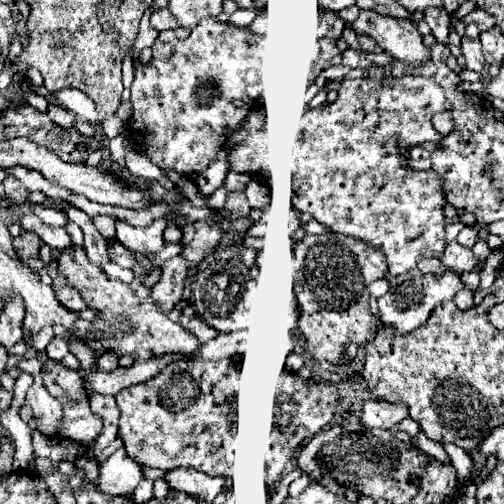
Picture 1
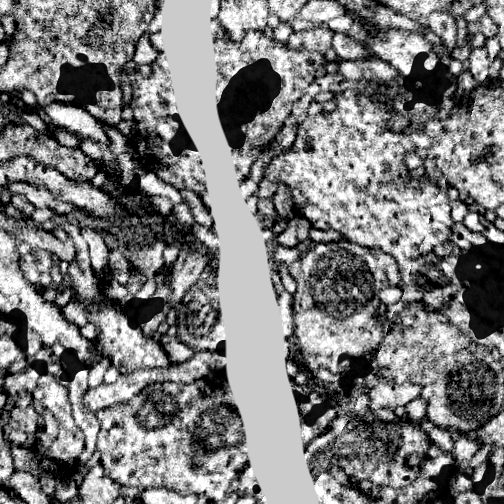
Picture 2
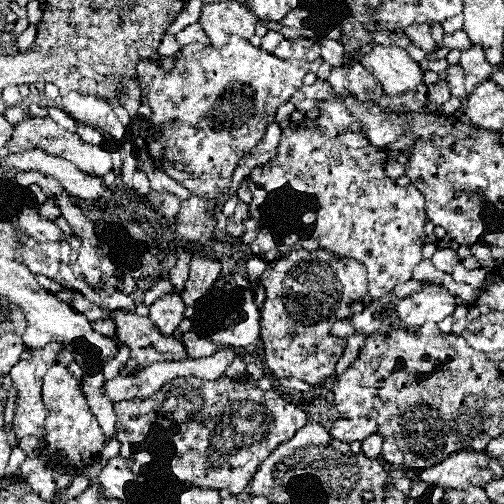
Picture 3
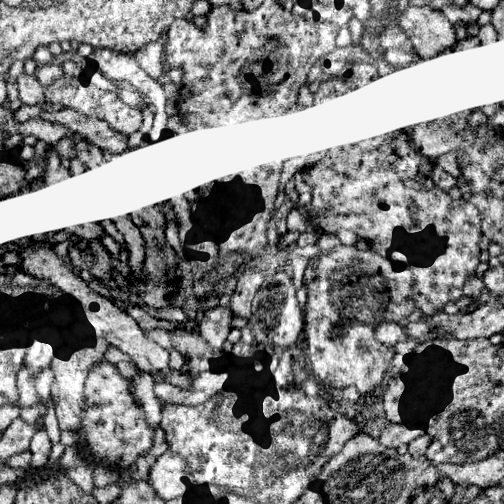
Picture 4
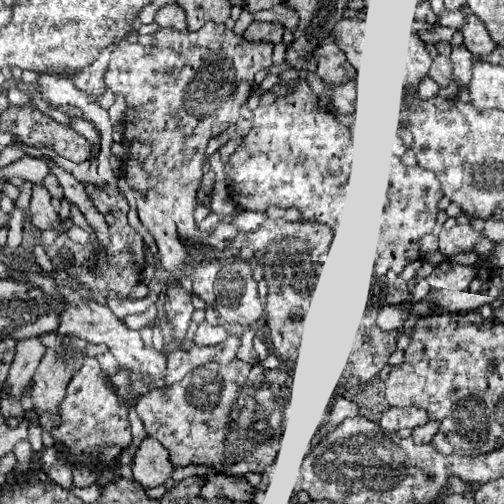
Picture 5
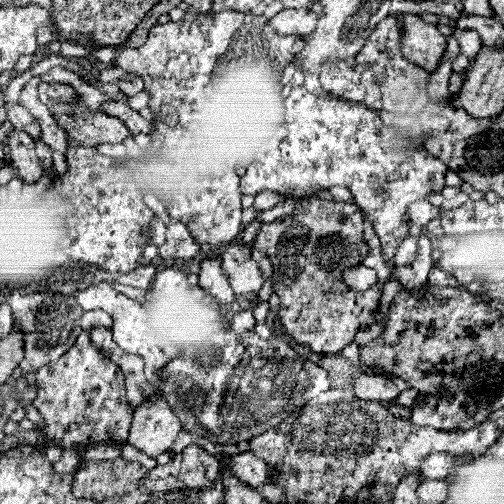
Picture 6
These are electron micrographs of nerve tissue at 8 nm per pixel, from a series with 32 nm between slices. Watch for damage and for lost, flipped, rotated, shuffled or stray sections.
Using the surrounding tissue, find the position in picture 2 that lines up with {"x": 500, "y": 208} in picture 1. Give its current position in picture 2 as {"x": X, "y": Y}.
{"x": 500, "y": 192}

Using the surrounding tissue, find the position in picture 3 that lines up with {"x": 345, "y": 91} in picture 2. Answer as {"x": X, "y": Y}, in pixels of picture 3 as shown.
{"x": 330, "y": 99}

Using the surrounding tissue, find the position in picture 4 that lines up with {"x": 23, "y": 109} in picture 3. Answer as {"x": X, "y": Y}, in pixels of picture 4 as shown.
{"x": 55, "y": 67}

